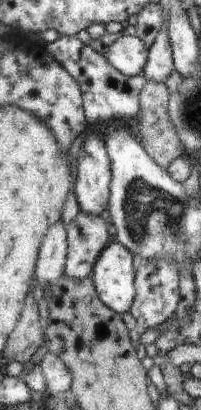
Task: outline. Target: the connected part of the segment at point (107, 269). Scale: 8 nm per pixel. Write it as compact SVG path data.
M112 239L97 259L91 279L95 282L100 299L113 312L131 310L136 287L133 286L133 276L135 268L131 250Z

